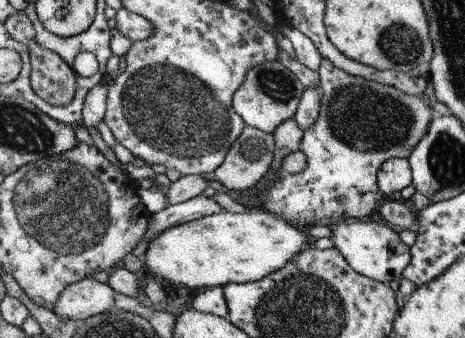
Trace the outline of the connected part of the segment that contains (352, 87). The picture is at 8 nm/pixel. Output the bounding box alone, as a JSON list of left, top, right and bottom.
[260,59,438,225]

